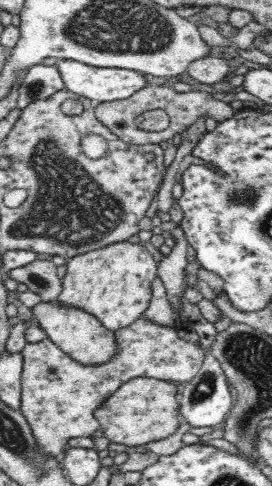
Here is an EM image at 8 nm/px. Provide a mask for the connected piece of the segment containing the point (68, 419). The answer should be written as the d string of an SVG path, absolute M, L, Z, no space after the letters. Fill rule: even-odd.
M140 315L128 327L114 330L116 351L106 363L84 365L64 353L50 338L38 343L26 342L23 350L21 397L19 410L26 418L36 440L36 450L44 460L54 458L62 464L69 441L76 437L92 437L100 429L94 412L123 383L137 377L165 382L190 381L204 363L204 350L198 342L191 342L178 334L188 324L178 320L173 326L158 324Z

